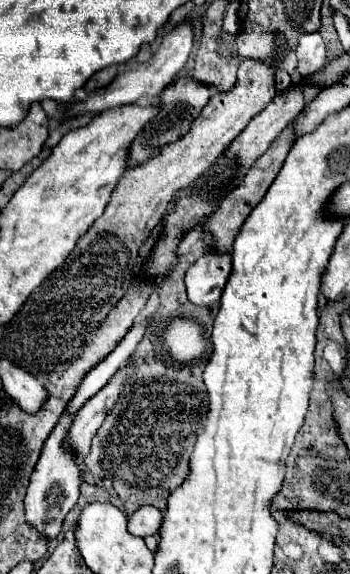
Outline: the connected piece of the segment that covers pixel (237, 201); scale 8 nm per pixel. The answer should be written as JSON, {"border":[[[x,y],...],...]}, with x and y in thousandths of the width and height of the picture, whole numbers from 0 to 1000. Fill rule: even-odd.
{"border":[[[826,214],[820,225],[803,228],[803,235],[780,246],[780,253],[769,253],[769,260],[763,260],[763,263],[717,287],[717,294],[706,298],[706,305],[700,305],[700,308],[694,308],[694,312],[689,312],[689,315],[683,315],[683,319],[637,343],[637,347],[631,347],[626,364],[586,385],[580,399],[603,399],[603,402],[609,402],[614,430],[620,430],[626,437],[660,437],[671,409],[683,406],[694,385],[700,385],[706,375],[723,368],[723,361],[757,343],[769,322],[780,319],[780,312],[791,308],[797,294],[809,291],[809,280],[814,280],[826,260],[831,260],[837,246],[843,246],[843,225],[837,225],[837,214]]]}

